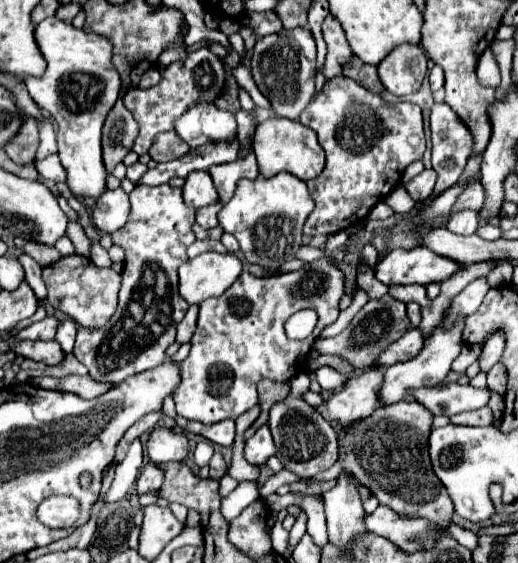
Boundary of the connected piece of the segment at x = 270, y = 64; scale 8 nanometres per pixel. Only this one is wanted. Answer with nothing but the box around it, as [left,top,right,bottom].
[251,28,315,120]

